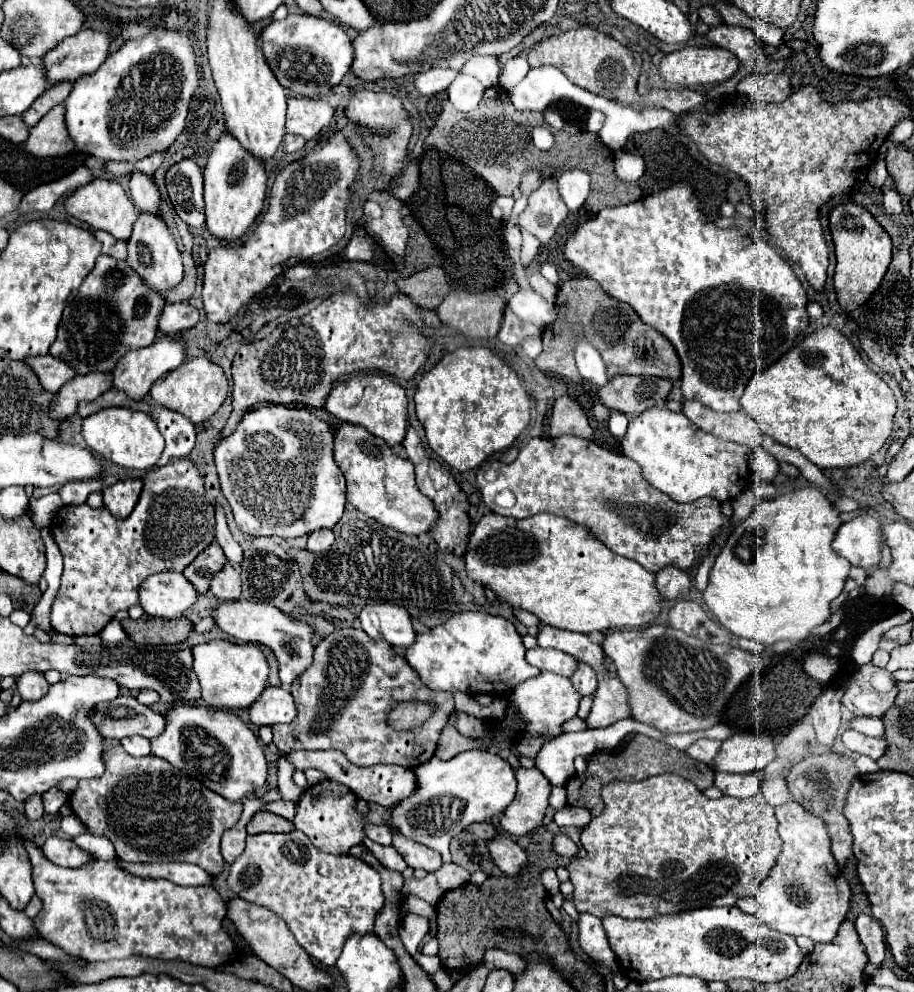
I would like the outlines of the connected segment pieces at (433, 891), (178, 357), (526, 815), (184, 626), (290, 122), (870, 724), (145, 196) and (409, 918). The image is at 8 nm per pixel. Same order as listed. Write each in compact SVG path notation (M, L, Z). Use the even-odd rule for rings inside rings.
M428 873L424 879L406 879L406 883L404 883L406 887L402 887L402 895L408 895L408 893L414 893L414 895L418 895L418 897L430 897L430 903L432 905L438 905L440 903L440 899L442 899L442 895L444 895L444 891L440 889L440 885L438 885L438 881L436 881L436 877L432 875L432 873Z
M162 337L156 343L152 343L150 347L128 351L120 359L120 363L116 365L116 369L112 371L112 375L114 375L114 387L120 389L120 391L124 391L126 395L130 395L134 401L142 401L148 395L152 383L156 379L164 377L166 373L170 373L172 369L180 367L186 361L186 357L188 357L186 345L180 339L174 339L174 337Z
M518 767L516 769L518 791L512 805L506 807L500 825L514 837L534 831L544 817L548 807L548 795L552 785L544 779L542 771L536 767Z
M144 615L142 619L124 619L124 631L134 643L140 645L172 645L182 643L192 631L192 623L184 617L180 619L156 619Z
M290 97L286 131L296 133L304 139L314 139L320 133L320 129L324 129L330 123L332 115L334 115L334 109L324 99Z
M852 717L850 727L860 731L860 733L864 733L864 735L870 735L870 737L878 737L878 739L884 737L882 719L858 719L858 717Z
M142 171L130 173L130 195L138 209L158 211L160 209L160 193L154 179Z
M408 913L408 915L402 919L402 923L400 923L400 939L402 939L406 951L408 951L412 957L416 955L418 945L420 945L420 941L428 935L428 931L430 931L430 925L428 925L428 921L426 921L424 917L420 917L420 915L410 915L410 913Z

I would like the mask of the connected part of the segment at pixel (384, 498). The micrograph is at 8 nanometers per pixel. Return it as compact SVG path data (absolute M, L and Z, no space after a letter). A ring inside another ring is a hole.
M342 425L334 431L334 459L346 477L348 503L364 515L376 519L384 527L392 527L404 535L428 533L436 521L438 511L434 503L420 493L414 481L414 463L392 453L392 449L380 439L358 425Z

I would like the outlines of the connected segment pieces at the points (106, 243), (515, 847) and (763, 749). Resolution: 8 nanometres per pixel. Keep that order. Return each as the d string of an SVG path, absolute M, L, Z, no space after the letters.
M96 231L94 235L102 241L102 253L104 255L110 255L116 259L126 259L126 241L118 241L108 231Z
M498 835L496 839L488 841L488 849L490 849L494 863L506 875L512 875L512 877L520 875L520 873L524 873L524 867L528 867L528 857L526 857L524 849L518 843L514 843L512 839Z
M736 733L722 741L722 747L710 767L726 773L752 773L756 769L764 769L774 759L776 745L770 735Z

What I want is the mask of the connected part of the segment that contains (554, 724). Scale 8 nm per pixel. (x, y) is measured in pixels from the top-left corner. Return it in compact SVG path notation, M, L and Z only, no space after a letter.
M540 673L538 677L526 679L524 683L516 685L510 695L510 701L520 711L520 717L528 723L526 733L536 735L536 737L538 735L552 735L552 737L560 735L562 731L558 727L576 715L580 699L582 695L572 687L572 681L556 673Z

